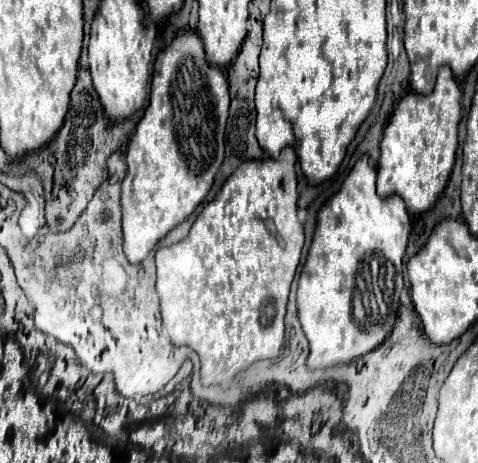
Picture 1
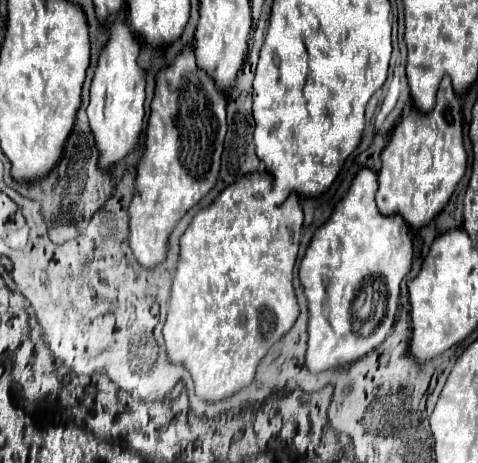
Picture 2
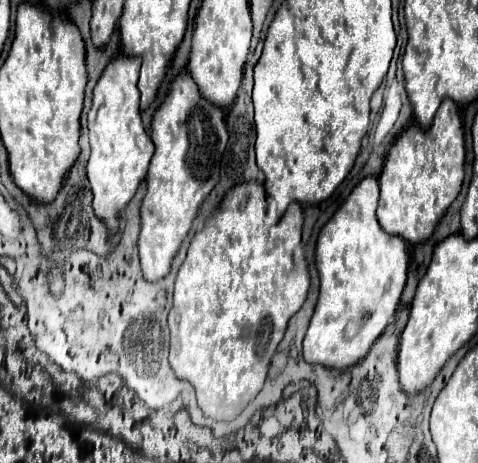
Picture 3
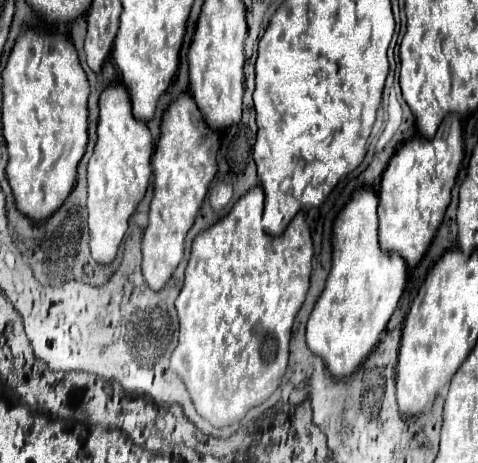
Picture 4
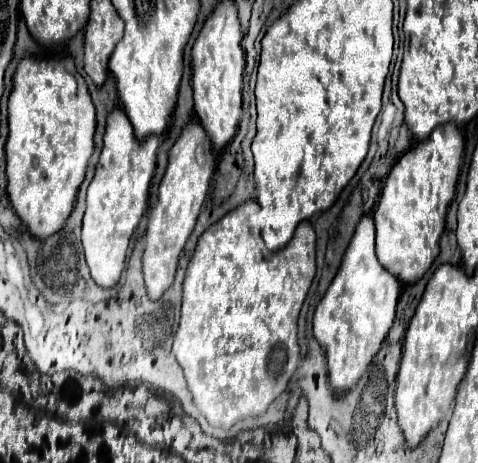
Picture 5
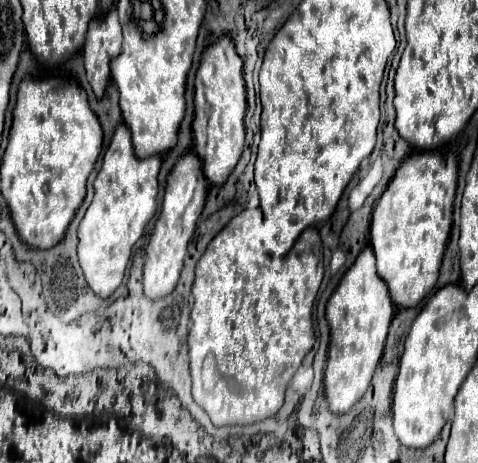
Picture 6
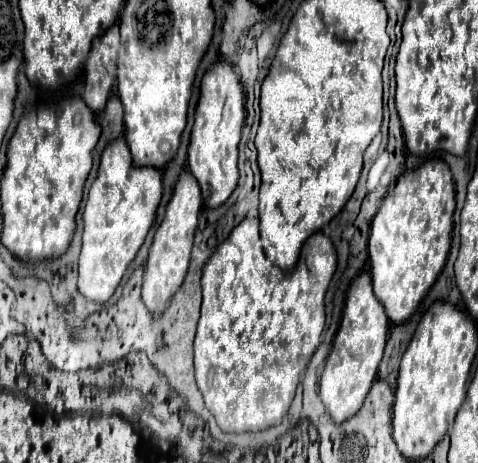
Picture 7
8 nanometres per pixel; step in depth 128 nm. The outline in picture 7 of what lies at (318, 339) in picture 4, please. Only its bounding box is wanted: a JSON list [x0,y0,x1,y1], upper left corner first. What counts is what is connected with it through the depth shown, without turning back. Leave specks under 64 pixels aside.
[320,274,388,424]

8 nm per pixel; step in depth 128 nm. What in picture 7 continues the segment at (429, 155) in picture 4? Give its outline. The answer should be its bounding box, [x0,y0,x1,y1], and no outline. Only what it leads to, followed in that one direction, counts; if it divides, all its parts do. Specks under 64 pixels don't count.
[368,160,454,324]

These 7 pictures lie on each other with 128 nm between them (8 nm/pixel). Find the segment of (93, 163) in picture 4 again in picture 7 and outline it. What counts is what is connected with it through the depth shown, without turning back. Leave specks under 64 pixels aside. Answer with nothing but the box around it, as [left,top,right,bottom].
[78,138,162,302]

